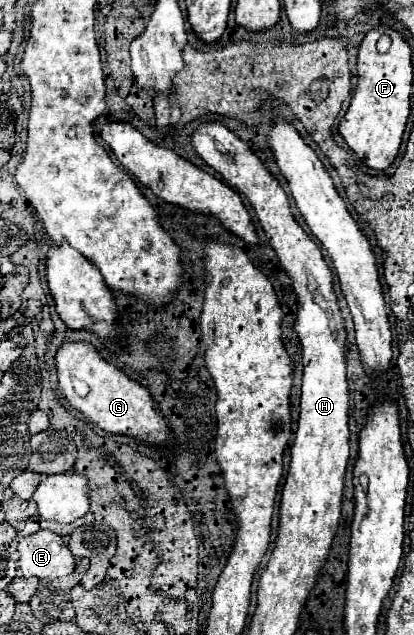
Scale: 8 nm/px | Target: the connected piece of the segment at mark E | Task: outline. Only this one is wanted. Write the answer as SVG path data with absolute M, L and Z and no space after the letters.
M39 530L31 536L21 538L21 542L17 544L17 552L17 564L23 572L23 578L55 580L61 576L69 576L77 562L63 538L49 530Z

